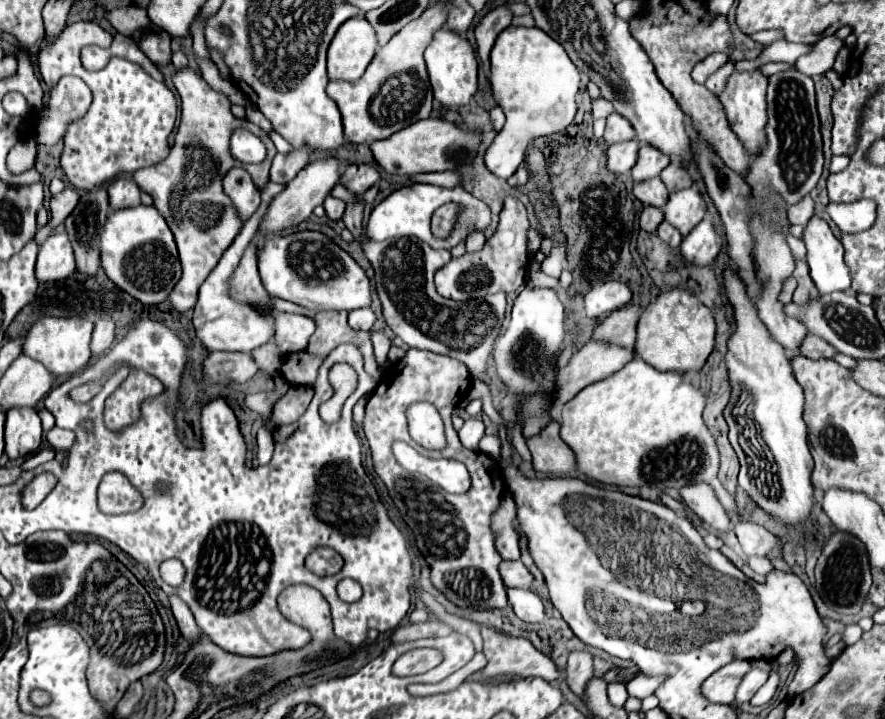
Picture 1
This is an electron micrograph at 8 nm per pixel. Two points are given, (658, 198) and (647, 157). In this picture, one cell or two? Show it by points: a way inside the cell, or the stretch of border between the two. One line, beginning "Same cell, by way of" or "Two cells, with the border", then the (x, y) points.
Two cells, with the border (632, 182), (639, 182), (642, 180), (649, 180), (650, 178), (660, 177)

